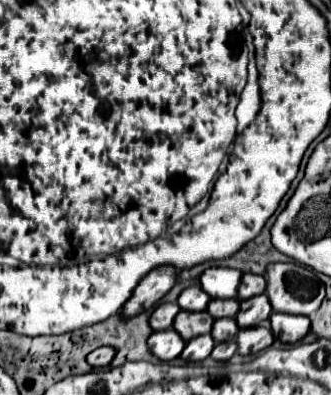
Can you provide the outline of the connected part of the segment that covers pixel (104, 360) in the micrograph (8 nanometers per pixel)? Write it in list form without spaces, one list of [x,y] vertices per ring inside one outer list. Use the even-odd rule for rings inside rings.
[[[99,347],[99,349],[95,349],[95,351],[91,351],[91,353],[87,355],[87,363],[89,363],[91,367],[105,367],[105,365],[111,363],[113,355],[115,355],[115,353],[113,353],[111,347]]]

